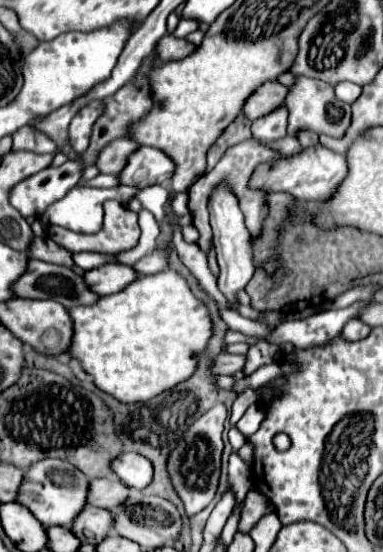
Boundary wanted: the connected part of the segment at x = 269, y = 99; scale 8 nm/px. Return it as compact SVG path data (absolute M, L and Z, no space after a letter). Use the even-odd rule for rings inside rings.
M280 82L264 84L256 90L254 96L248 98L248 104L244 104L244 116L248 116L250 120L258 120L258 118L278 110L280 106L284 106L286 96L288 96L288 88L284 84L280 84Z

